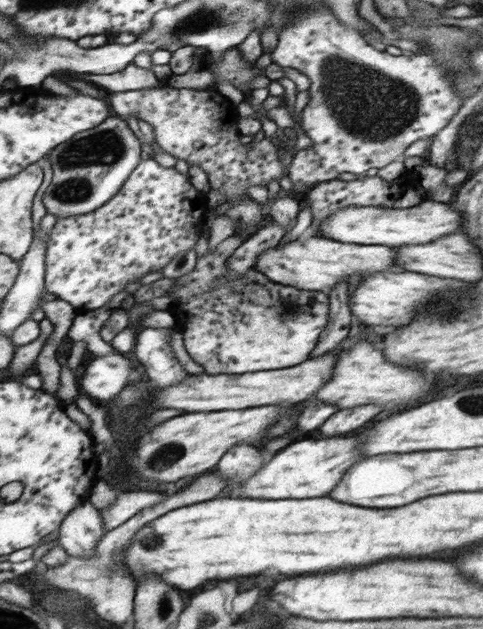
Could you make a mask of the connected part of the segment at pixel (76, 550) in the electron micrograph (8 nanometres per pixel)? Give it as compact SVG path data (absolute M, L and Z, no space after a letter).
M86 499L62 524L59 543L70 556L94 558L96 546L108 533L105 527L103 513L100 509L96 509L96 505L92 505L89 499Z

